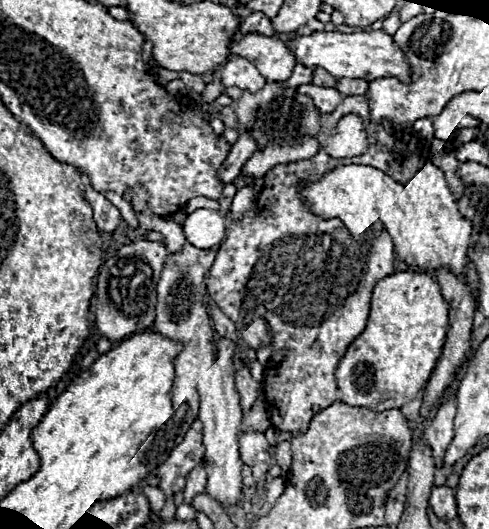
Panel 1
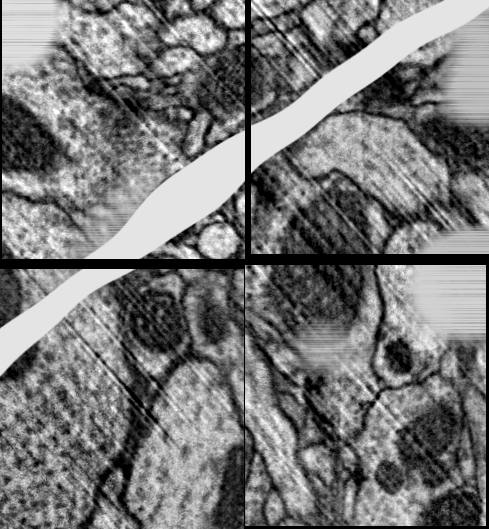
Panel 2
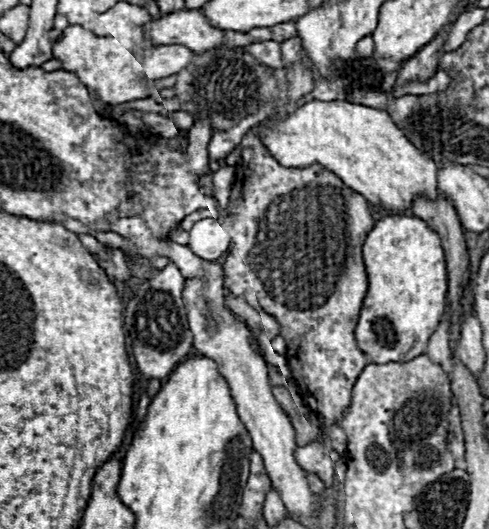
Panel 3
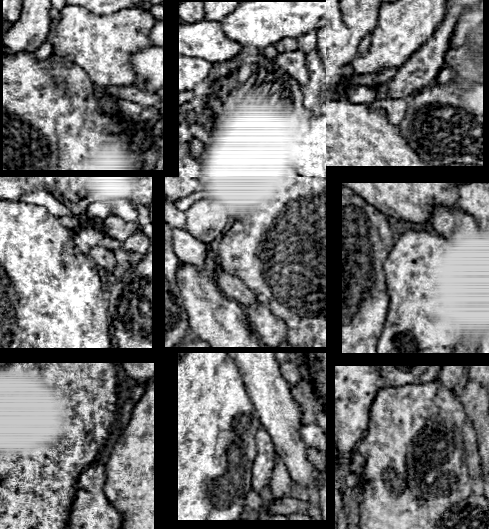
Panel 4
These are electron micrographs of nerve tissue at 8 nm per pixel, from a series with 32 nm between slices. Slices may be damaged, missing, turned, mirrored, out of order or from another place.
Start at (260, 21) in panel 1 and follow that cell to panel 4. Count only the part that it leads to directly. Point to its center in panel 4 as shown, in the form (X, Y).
(191, 11)

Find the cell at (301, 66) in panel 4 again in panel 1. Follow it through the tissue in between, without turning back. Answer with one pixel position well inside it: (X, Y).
(325, 98)

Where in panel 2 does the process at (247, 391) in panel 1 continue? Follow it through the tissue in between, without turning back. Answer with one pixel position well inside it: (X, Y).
(296, 412)

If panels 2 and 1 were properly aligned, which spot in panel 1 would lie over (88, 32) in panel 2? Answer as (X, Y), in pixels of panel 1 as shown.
(165, 20)

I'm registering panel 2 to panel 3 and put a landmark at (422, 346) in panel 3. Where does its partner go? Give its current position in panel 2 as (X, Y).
(434, 366)

